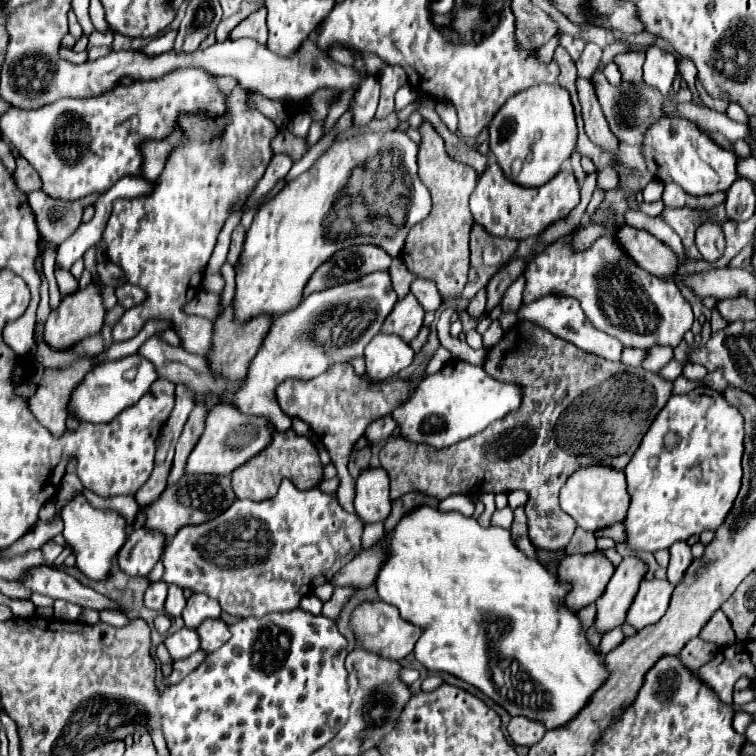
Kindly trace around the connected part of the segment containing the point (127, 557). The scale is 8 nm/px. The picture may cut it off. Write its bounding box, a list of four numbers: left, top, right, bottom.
[118,530,166,576]

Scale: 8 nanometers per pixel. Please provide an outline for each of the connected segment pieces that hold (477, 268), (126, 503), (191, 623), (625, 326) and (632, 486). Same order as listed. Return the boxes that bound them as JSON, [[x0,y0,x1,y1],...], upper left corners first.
[[458,224,518,298],[82,488,138,524],[184,594,222,628],[522,210,694,348],[624,386,744,552]]

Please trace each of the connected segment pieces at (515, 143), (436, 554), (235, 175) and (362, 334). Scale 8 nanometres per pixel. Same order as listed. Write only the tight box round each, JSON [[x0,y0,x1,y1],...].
[[490,84,578,186],[376,506,608,730],[102,75,278,356],[232,272,396,430]]

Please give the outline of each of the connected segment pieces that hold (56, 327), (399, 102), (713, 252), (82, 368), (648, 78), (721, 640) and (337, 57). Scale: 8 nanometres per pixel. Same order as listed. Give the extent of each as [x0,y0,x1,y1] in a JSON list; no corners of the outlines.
[[44,282,106,350],[395,84,417,112],[694,224,724,262],[28,358,92,438],[644,46,678,94],[700,610,734,646],[328,44,354,66]]

